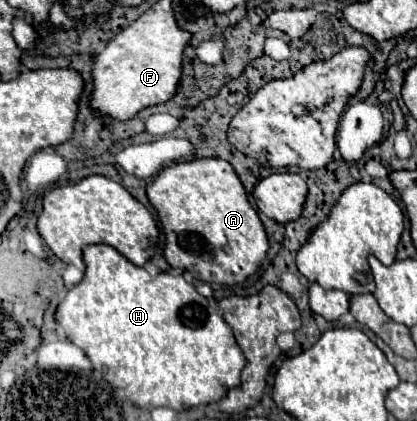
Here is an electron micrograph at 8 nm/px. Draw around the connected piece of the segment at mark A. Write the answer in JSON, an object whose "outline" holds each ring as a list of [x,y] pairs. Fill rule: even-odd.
{"outline":[[[199,158],[199,160],[169,164],[147,186],[147,198],[151,206],[157,210],[159,222],[165,232],[165,248],[163,248],[165,260],[173,268],[187,270],[203,282],[209,284],[217,282],[229,286],[239,284],[259,268],[269,250],[265,228],[257,212],[251,208],[245,188],[237,178],[233,166],[223,158]]]}

